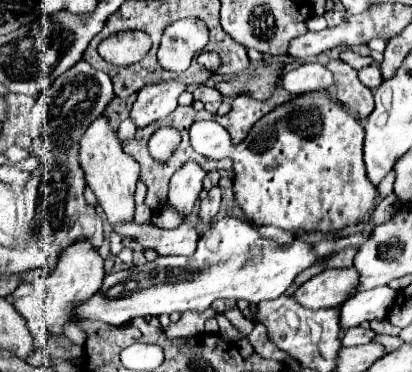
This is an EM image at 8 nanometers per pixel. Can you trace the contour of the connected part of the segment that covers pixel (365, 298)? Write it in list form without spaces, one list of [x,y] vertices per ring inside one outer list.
[[[380,286],[350,296],[340,306],[340,328],[350,330],[366,320],[370,322],[376,318],[380,320],[386,318],[394,300],[396,300],[396,292],[390,290],[390,286]]]

